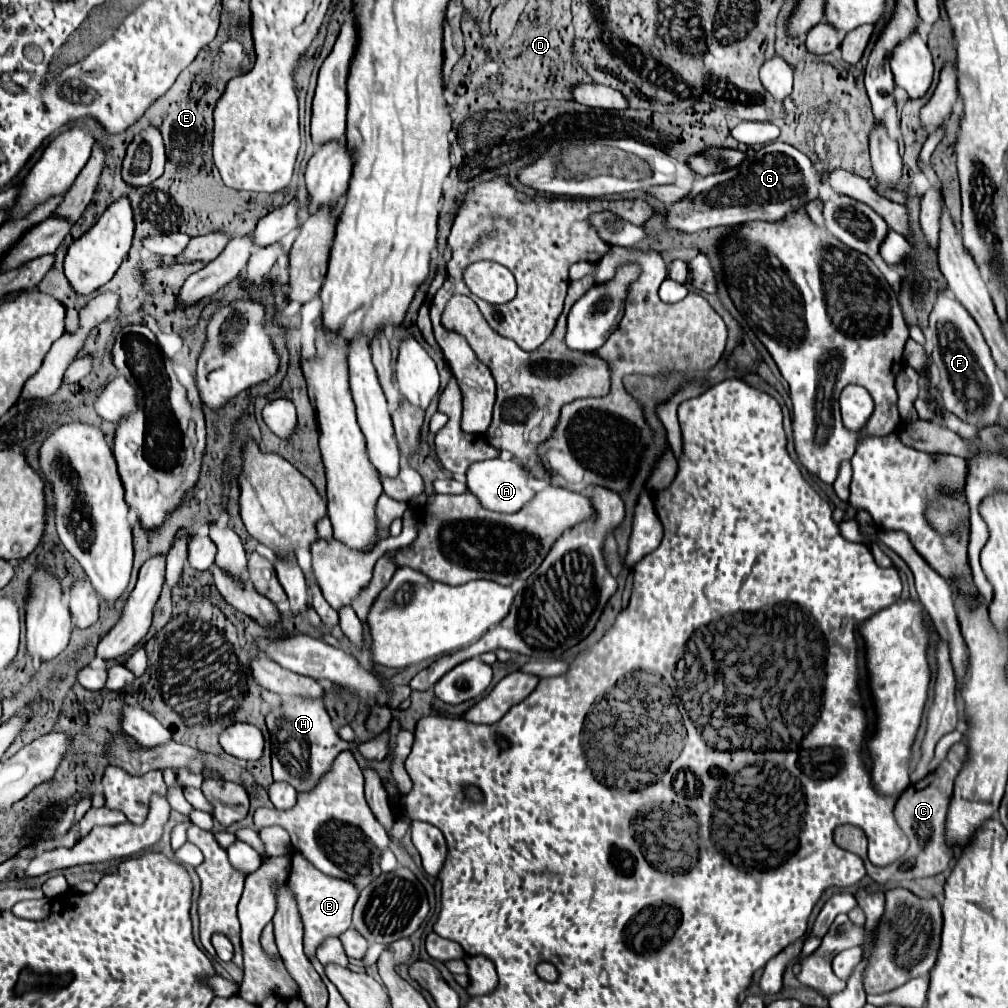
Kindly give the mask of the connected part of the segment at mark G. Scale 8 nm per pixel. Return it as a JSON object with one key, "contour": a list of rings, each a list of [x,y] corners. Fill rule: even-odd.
{"contour":[[[774,140],[758,152],[750,152],[740,166],[696,180],[688,198],[666,206],[666,228],[700,232],[712,226],[734,226],[754,220],[778,222],[786,214],[804,210],[808,202],[818,200],[820,186],[820,174],[810,158],[794,146]]]}

